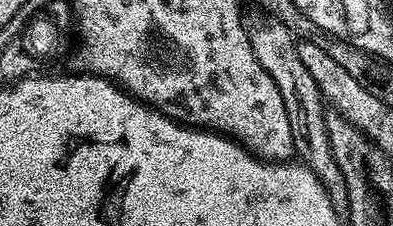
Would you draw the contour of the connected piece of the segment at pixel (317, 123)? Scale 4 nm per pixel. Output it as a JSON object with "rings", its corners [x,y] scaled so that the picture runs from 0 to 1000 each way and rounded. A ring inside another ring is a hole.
{"rings":[[[669,75],[636,102],[631,159],[641,199],[646,252],[656,279],[687,323],[697,376],[718,412],[718,465],[728,465],[728,518],[738,518],[738,588],[748,606],[746,673],[758,690],[761,717],[774,721],[809,783],[809,801],[830,836],[840,889],[860,925],[883,920],[885,841],[880,801],[850,712],[850,677],[840,659],[840,615],[830,588],[824,513],[830,460],[814,420],[799,341],[789,341],[779,288],[768,288],[768,252],[758,252],[756,177],[718,111],[718,93],[690,75]]]}

